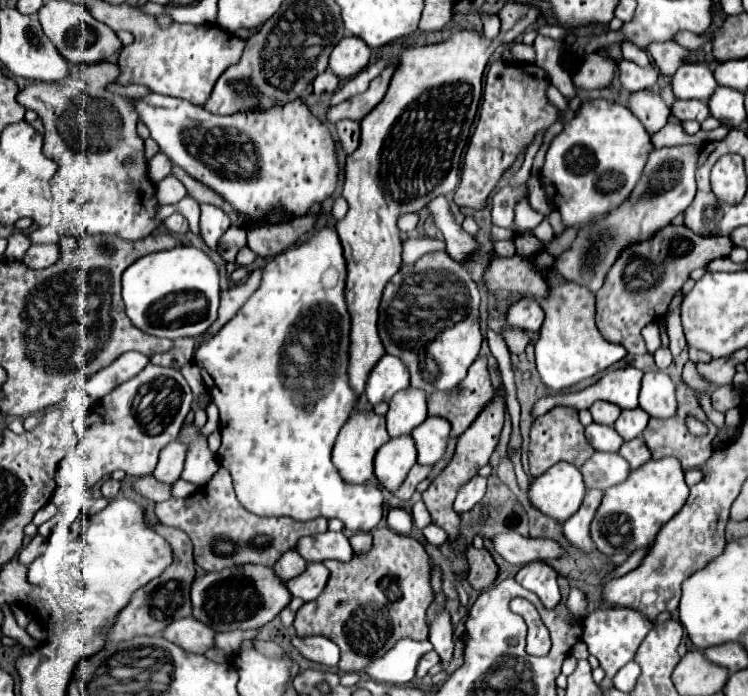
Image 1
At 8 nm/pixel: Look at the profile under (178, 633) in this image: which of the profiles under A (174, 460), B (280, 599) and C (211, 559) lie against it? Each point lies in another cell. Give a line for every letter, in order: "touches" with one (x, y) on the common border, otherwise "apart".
A: apart
B: touches (204, 623)
C: apart

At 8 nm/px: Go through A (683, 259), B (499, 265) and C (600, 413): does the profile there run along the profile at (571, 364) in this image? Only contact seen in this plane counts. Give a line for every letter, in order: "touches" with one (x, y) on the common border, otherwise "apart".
A: touches (601, 333)
B: touches (536, 294)
C: apart

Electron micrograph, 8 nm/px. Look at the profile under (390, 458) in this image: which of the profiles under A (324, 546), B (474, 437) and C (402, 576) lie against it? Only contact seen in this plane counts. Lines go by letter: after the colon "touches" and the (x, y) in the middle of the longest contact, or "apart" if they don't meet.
A: apart
B: apart
C: apart

